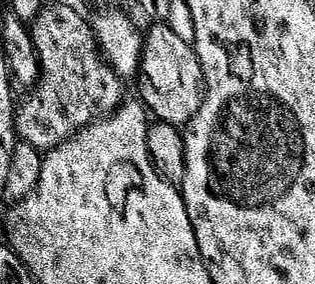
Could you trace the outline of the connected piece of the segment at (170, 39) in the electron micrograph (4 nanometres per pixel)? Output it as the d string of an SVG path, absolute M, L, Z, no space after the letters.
M155 24L151 31L146 31L143 40L143 59L139 62L139 74L143 78L144 94L141 101L158 121L173 124L180 128L190 127L191 121L201 112L203 100L207 96L207 78L203 74L203 65L194 45L187 42L174 30L171 24Z

